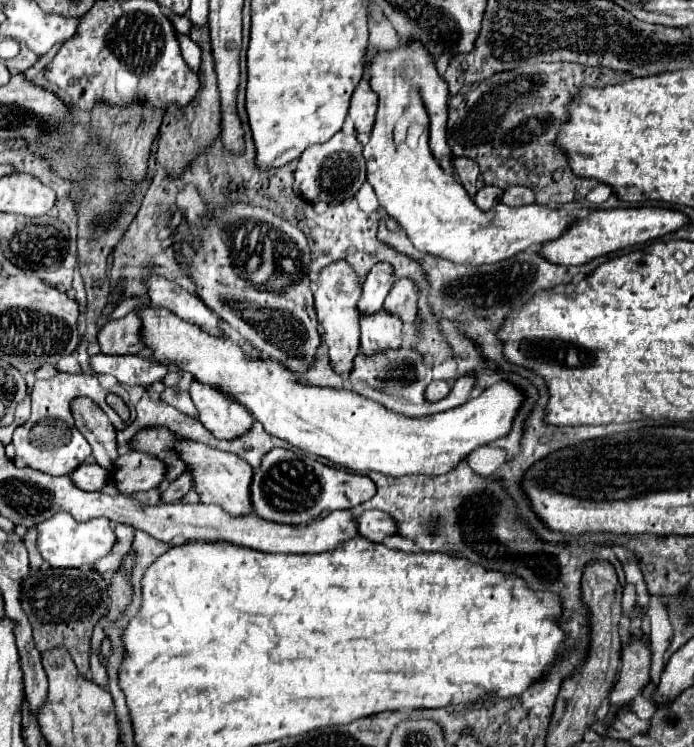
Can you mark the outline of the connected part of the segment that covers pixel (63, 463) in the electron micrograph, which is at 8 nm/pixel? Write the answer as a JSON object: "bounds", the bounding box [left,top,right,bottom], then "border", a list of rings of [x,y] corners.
{"bounds":[13,372,127,476],"border":[[[83,372],[81,376],[57,374],[55,378],[49,378],[49,380],[37,380],[31,390],[33,414],[25,424],[17,426],[13,432],[13,444],[17,450],[15,452],[17,466],[31,466],[31,468],[47,472],[51,476],[63,476],[63,474],[71,474],[77,466],[81,466],[85,462],[85,458],[91,456],[91,446],[89,446],[89,442],[85,442],[85,436],[77,430],[77,426],[73,422],[73,412],[69,408],[73,398],[77,398],[77,396],[91,398],[107,414],[107,418],[111,420],[111,424],[115,428],[121,430],[121,426],[127,426],[117,416],[117,412],[105,402],[107,390],[101,388],[99,380],[95,376],[91,376],[89,372]]]}

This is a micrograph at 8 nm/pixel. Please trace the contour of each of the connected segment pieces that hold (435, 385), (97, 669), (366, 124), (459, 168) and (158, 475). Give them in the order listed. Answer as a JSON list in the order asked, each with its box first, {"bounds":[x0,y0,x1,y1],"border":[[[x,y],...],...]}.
[{"bounds":[425,380,451,402],"border":[[[433,380],[427,390],[425,390],[425,398],[431,400],[431,402],[437,402],[441,398],[445,398],[447,394],[451,392],[451,384],[445,382],[445,380]]]},{"bounds":[91,654,109,688],"border":[[[91,654],[91,678],[95,684],[107,688],[109,686],[109,678],[107,678],[107,668],[99,662],[97,654]]]},{"bounds":[349,78,379,134],"border":[[[363,78],[357,86],[357,90],[353,92],[351,108],[349,108],[349,116],[353,118],[357,132],[371,134],[371,128],[375,124],[377,106],[379,106],[379,98],[369,86],[369,78]]]},{"bounds":[453,158,479,198],"border":[[[455,158],[453,166],[455,166],[455,172],[457,172],[461,184],[465,186],[465,190],[473,198],[477,194],[477,186],[475,184],[477,184],[477,178],[479,178],[479,166],[477,166],[477,162],[473,162],[469,158]]]},{"bounds":[113,454,165,494],"border":[[[121,454],[115,460],[115,474],[113,482],[123,494],[131,494],[137,490],[151,490],[159,488],[165,480],[165,462],[153,458],[153,454]]]}]

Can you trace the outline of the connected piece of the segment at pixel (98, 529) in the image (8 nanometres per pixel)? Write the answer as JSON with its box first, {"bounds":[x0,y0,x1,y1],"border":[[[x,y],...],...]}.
{"bounds":[37,514,117,568],"border":[[[55,514],[51,520],[45,520],[37,526],[39,530],[39,552],[49,566],[57,568],[85,568],[93,566],[97,560],[107,556],[117,544],[117,534],[107,518],[93,518],[89,522],[77,522],[71,514]]]}

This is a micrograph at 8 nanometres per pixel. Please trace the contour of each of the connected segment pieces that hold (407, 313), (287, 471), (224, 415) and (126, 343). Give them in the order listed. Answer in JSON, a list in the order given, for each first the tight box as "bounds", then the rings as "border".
[{"bounds":[385,278,419,322],"border":[[[399,278],[393,284],[393,290],[389,292],[385,300],[385,310],[401,316],[403,322],[413,322],[417,318],[417,300],[419,300],[419,286],[415,282],[409,282],[409,278]]]},{"bounds":[251,448,375,524],"border":[[[273,448],[265,454],[251,484],[253,512],[279,524],[305,524],[333,510],[351,510],[373,498],[375,492],[375,482],[369,476],[325,466],[305,452],[287,448]]]},{"bounds":[189,382,253,438],"border":[[[191,382],[189,394],[193,404],[199,410],[199,420],[215,438],[237,438],[245,434],[251,424],[253,416],[245,406],[237,406],[233,398],[225,398],[225,394],[217,394],[213,386],[201,386],[201,382]]]},{"bounds":[99,312,143,354],"border":[[[129,312],[125,318],[109,320],[99,330],[99,346],[103,354],[143,354],[141,318]]]}]

